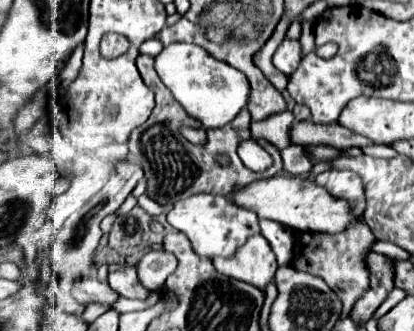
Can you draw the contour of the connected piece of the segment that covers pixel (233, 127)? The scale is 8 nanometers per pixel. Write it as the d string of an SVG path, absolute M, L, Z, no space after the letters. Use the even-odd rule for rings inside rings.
M138 55L136 65L138 65L138 71L142 75L144 83L156 95L156 107L152 109L152 115L148 117L148 121L144 121L142 127L136 127L130 133L130 139L128 139L130 157L134 161L138 161L144 169L144 175L146 175L146 181L148 181L146 193L148 193L150 199L154 199L160 205L172 205L176 201L182 201L184 197L190 197L192 193L212 193L212 195L224 195L226 197L228 193L232 193L232 189L236 189L236 185L248 185L248 181L256 181L260 177L276 177L278 173L282 173L280 151L264 139L258 139L257 142L272 155L274 163L264 173L252 173L242 165L236 149L238 149L240 141L250 139L250 129L248 129L250 113L248 113L248 109L240 111L238 117L232 123L228 123L220 129L206 131L206 143L204 145L192 145L190 141L186 141L184 135L180 133L180 127L184 127L184 125L200 127L200 123L184 113L184 109L172 97L168 87L160 81L160 77L154 69L154 57ZM218 155L228 155L230 163L220 165Z

